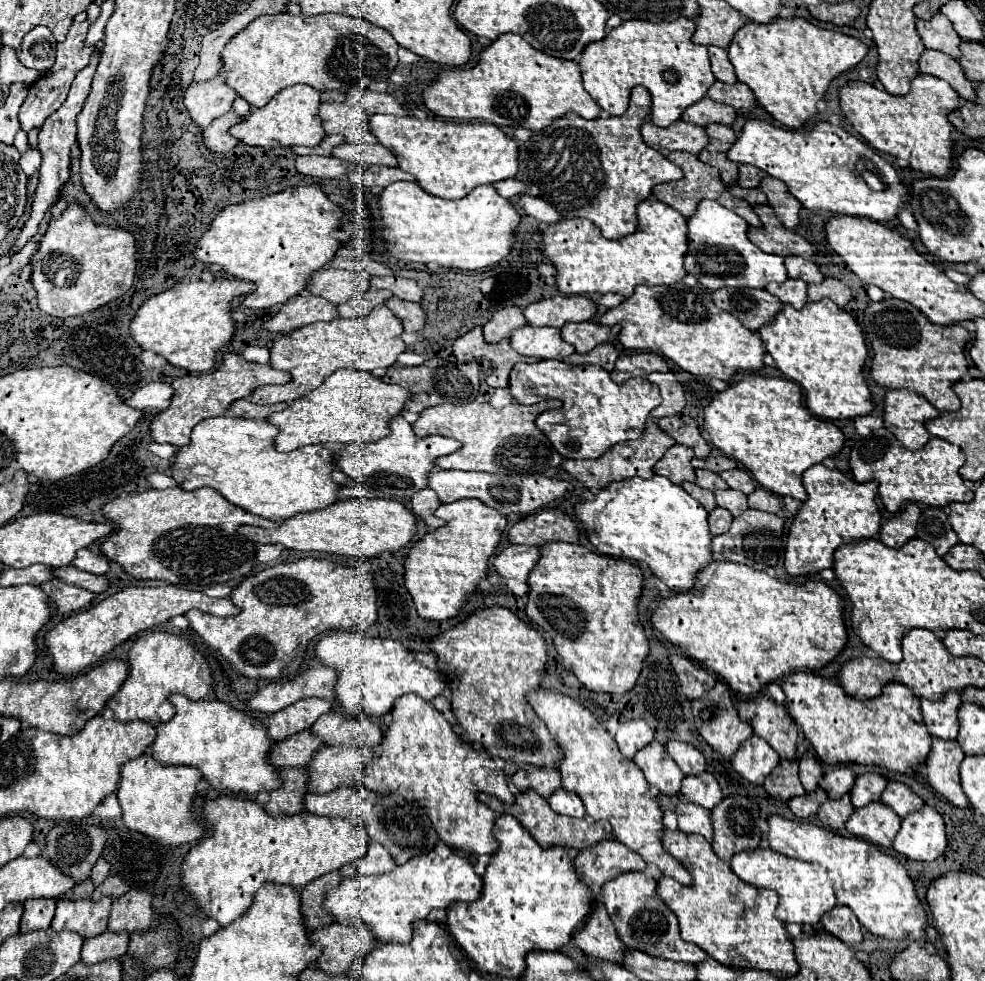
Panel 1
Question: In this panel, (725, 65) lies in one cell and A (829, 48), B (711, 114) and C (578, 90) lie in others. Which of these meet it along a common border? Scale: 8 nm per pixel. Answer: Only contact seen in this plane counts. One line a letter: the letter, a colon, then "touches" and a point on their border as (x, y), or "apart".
A: touches (732, 65)
B: apart
C: apart

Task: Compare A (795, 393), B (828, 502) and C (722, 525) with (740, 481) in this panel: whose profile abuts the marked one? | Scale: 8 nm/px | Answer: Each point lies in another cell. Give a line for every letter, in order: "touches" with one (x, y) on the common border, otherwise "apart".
A: touches (749, 473)
B: apart
C: apart

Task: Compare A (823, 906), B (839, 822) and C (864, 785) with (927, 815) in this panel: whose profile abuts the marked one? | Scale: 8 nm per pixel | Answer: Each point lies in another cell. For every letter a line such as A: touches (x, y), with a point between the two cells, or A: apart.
A: apart
B: apart
C: apart

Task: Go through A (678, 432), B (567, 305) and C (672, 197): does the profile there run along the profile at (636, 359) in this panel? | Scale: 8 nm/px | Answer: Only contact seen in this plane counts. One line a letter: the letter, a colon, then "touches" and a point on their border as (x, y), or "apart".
A: apart
B: apart
C: apart

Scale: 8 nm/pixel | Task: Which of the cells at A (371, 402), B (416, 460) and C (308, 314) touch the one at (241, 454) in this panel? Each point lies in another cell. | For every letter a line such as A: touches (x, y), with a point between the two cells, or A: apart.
A: touches (295, 448)
B: touches (335, 458)
C: apart

